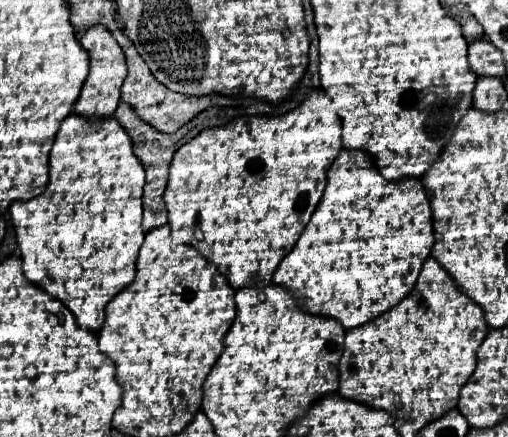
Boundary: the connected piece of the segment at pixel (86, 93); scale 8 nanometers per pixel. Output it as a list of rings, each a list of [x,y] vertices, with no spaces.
[[[90,26],[82,38],[80,38],[82,46],[88,50],[90,56],[90,74],[82,86],[82,92],[74,104],[74,112],[78,114],[86,114],[86,116],[94,116],[94,118],[106,118],[112,116],[118,100],[120,100],[120,86],[126,78],[126,58],[122,48],[118,46],[118,42],[114,40],[114,36],[110,34],[110,30],[106,26]]]

